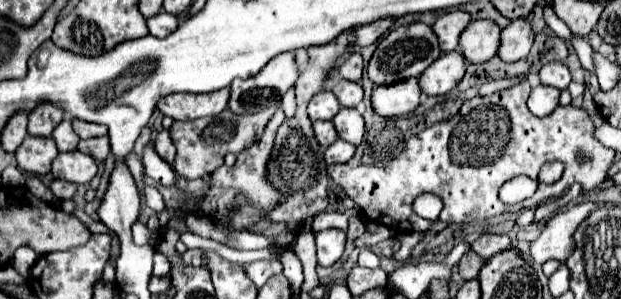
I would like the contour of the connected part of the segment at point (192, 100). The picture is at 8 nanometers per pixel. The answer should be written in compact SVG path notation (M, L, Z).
M230 88L214 94L170 94L158 102L158 110L174 120L196 120L202 116L220 114L230 100Z

